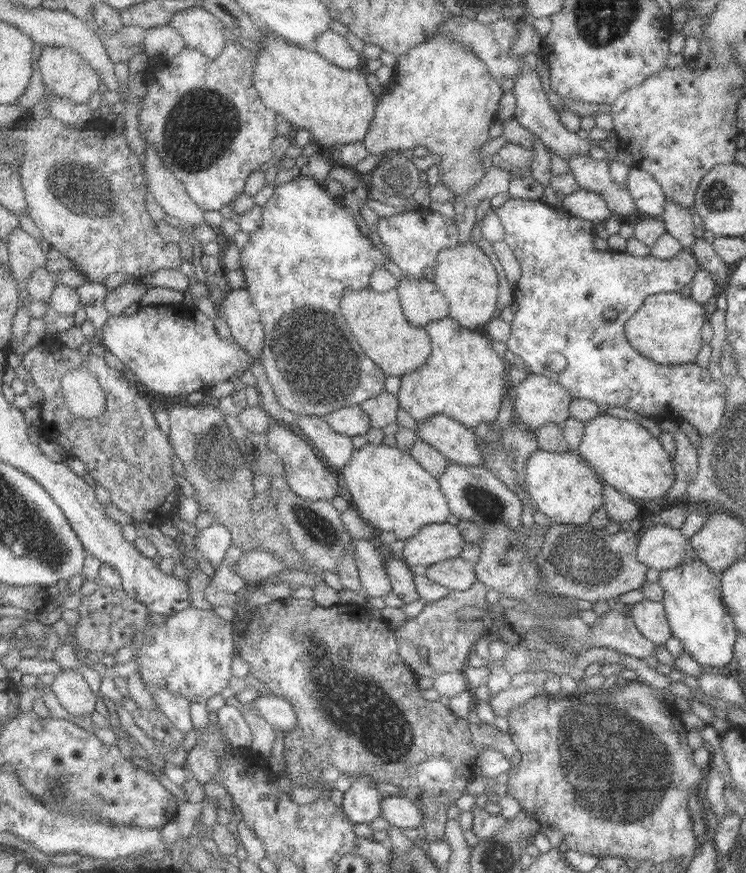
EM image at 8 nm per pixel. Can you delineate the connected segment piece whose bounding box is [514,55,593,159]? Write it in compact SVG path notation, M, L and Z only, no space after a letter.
M524 55L521 56L521 61L523 62L523 73L517 82L514 93L518 98L518 107L516 108L515 117L526 127L529 128L536 136L540 137L544 144L548 146L548 149L557 152L560 156L564 158L572 158L573 156L586 156L589 154L590 149L592 149L592 144L590 144L590 139L584 139L580 136L579 131L572 132L564 126L564 122L560 120L560 113L554 108L554 104L550 102L550 96L544 90L544 84L542 84L542 78L537 71L532 70L532 68L526 64L526 60L523 59Z

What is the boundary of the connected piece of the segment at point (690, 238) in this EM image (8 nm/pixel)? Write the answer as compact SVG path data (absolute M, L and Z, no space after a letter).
M667 200L661 219L665 222L667 233L676 238L684 250L692 250L696 242L696 227L689 208L682 208L679 204Z

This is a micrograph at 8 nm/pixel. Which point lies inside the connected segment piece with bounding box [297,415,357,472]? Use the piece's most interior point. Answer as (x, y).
(339, 450)

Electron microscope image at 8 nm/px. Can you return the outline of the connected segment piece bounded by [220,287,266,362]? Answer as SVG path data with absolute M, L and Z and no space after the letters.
M247 287L230 289L220 310L222 316L228 320L235 340L242 344L254 359L261 362L266 345L266 327L251 292Z

